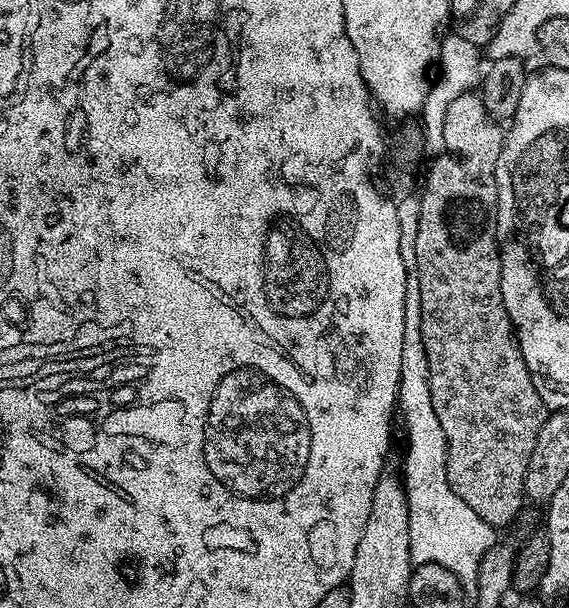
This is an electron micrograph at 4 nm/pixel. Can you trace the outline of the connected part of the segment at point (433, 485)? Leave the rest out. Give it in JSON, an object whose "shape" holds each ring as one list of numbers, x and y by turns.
{"shape":[[417,303,404,306,404,354,398,383,400,424,406,427,406,453,402,456,400,479,408,498,408,534,410,535,410,559,415,565,439,564,448,566,463,588,478,587,480,562,489,548,496,543,496,529,448,482,448,446,444,438,444,426,436,418,432,407,432,390,428,386,428,358,424,354,424,342,420,338,420,314]]}

